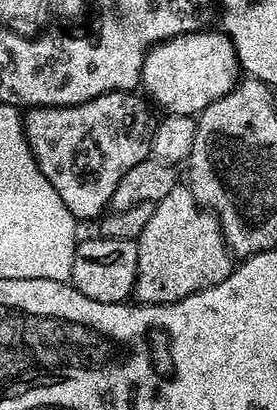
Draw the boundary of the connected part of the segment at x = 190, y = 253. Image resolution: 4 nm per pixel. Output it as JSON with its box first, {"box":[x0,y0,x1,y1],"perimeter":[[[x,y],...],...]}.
{"box":[132,183,232,305],"perimeter":[[[182,183],[157,201],[152,219],[148,219],[148,227],[140,231],[136,244],[138,270],[132,297],[143,305],[163,305],[184,299],[228,279],[232,268],[232,254],[217,217],[198,205]]]}

